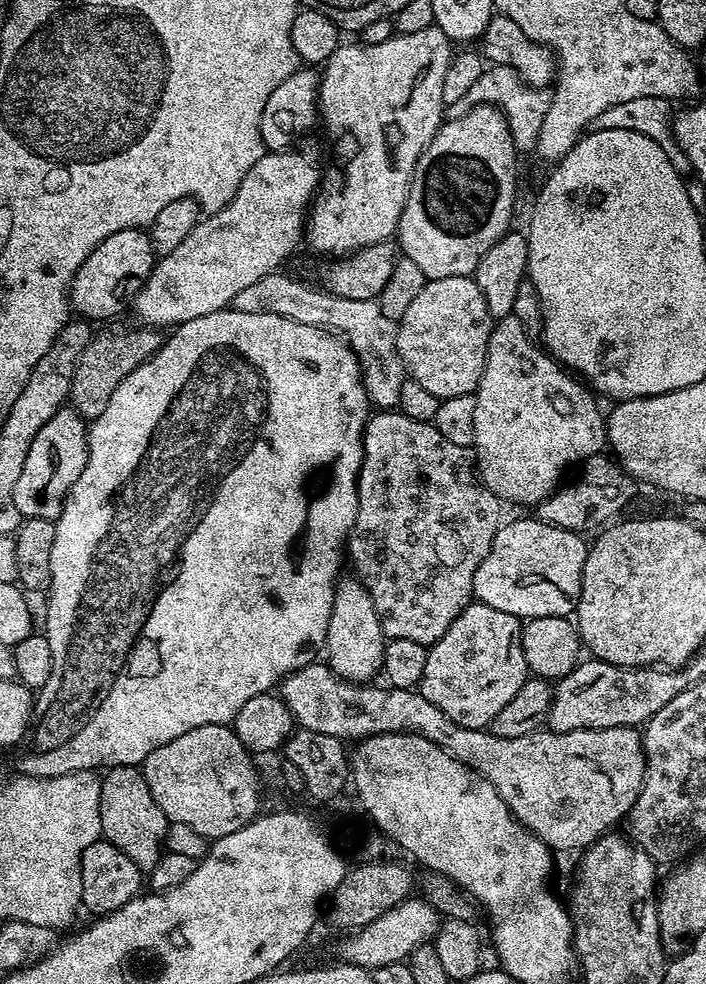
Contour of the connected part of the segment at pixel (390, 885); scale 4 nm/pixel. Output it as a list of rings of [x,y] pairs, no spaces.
[[[372,858],[367,861],[369,864],[353,867],[344,875],[340,885],[332,889],[332,920],[338,927],[355,930],[366,926],[413,895],[411,870],[396,860],[384,859]]]

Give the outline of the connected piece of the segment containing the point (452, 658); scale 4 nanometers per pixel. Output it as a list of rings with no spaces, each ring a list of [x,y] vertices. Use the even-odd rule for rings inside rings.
[[[469,602],[450,622],[450,630],[428,648],[426,670],[418,685],[420,693],[438,706],[458,726],[487,729],[492,720],[518,694],[530,673],[522,654],[521,617]]]

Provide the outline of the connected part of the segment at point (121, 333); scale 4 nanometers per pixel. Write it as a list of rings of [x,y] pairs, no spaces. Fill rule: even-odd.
[[[147,326],[135,327],[112,328],[109,332],[97,331],[86,346],[82,358],[76,363],[70,404],[85,421],[96,420],[98,414],[102,414],[102,410],[110,406],[110,394],[118,390],[122,378],[126,378],[126,374],[133,372],[160,349],[162,336],[157,329]]]

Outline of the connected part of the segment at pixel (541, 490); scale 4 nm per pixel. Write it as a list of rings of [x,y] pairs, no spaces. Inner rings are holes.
[[[501,316],[493,323],[492,333],[489,336],[488,356],[485,358],[484,373],[481,375],[480,384],[477,385],[474,393],[476,398],[476,405],[474,406],[474,434],[476,435],[474,463],[480,479],[502,502],[508,503],[509,500],[512,504],[529,504],[529,506],[541,504],[543,500],[556,491],[558,485],[565,479],[564,471],[567,468],[573,467],[572,469],[575,469],[589,456],[599,456],[605,451],[605,413],[600,413],[599,406],[592,401],[593,393],[591,391],[588,391],[589,393],[584,392],[585,385],[579,379],[576,379],[576,381],[571,380],[571,378],[576,379],[569,375],[567,371],[562,370],[561,365],[533,337],[524,331],[522,322],[518,322],[516,316]]]

